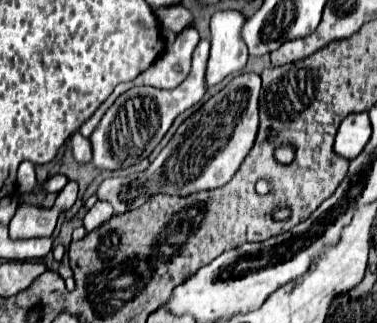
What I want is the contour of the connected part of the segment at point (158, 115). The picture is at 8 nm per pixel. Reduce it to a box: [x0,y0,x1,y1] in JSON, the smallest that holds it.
[91,39,209,169]

